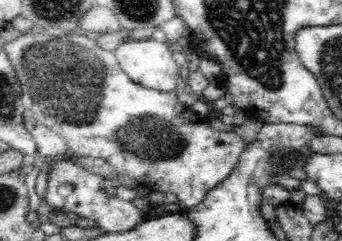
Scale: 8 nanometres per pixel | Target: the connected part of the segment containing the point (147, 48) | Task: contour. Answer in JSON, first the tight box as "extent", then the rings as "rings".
{"extent":[114,38,180,91],"rings":[[[153,38],[121,42],[114,54],[120,68],[134,83],[155,91],[176,91],[180,67],[173,58],[169,43]]]}

